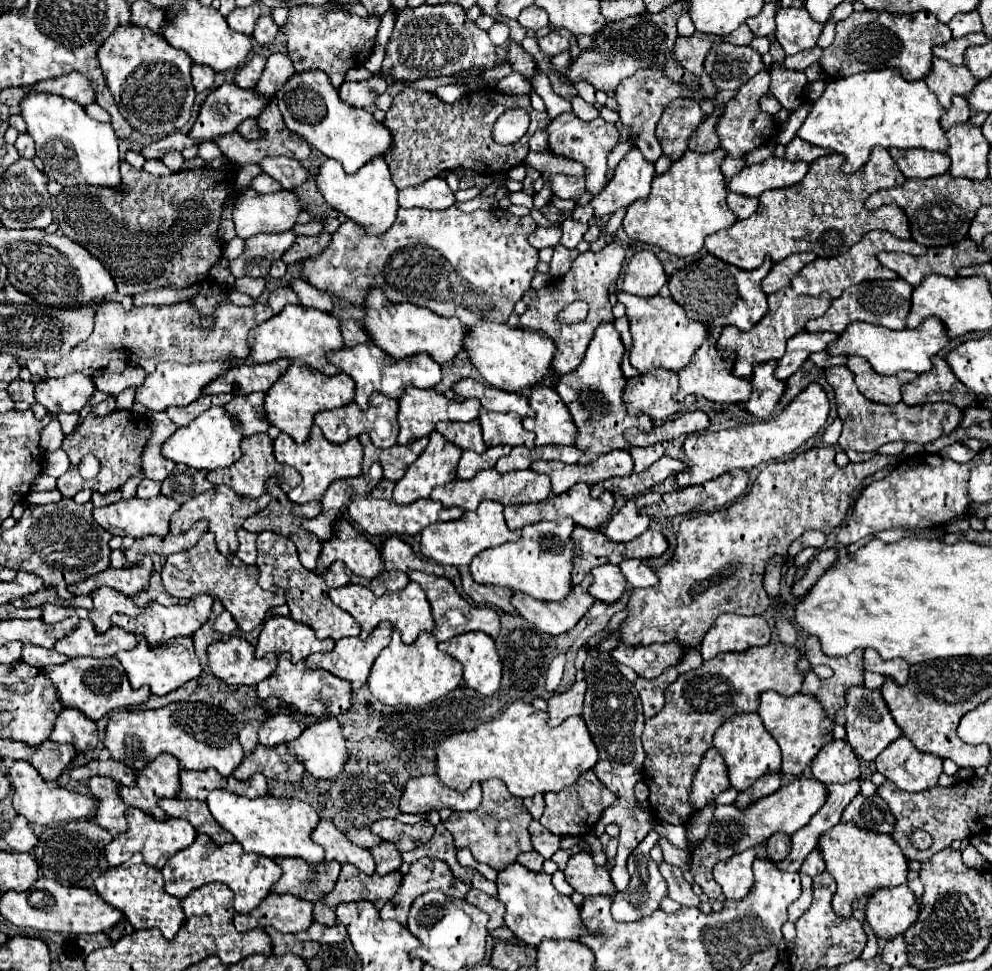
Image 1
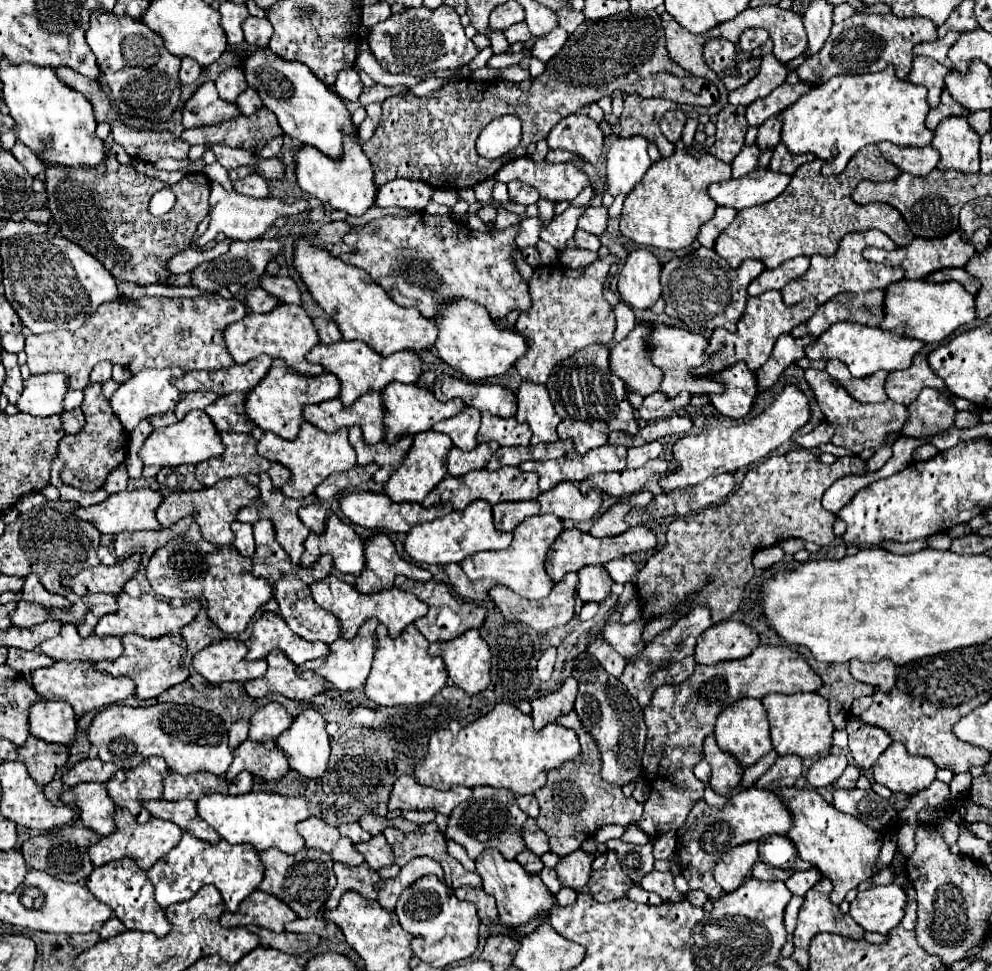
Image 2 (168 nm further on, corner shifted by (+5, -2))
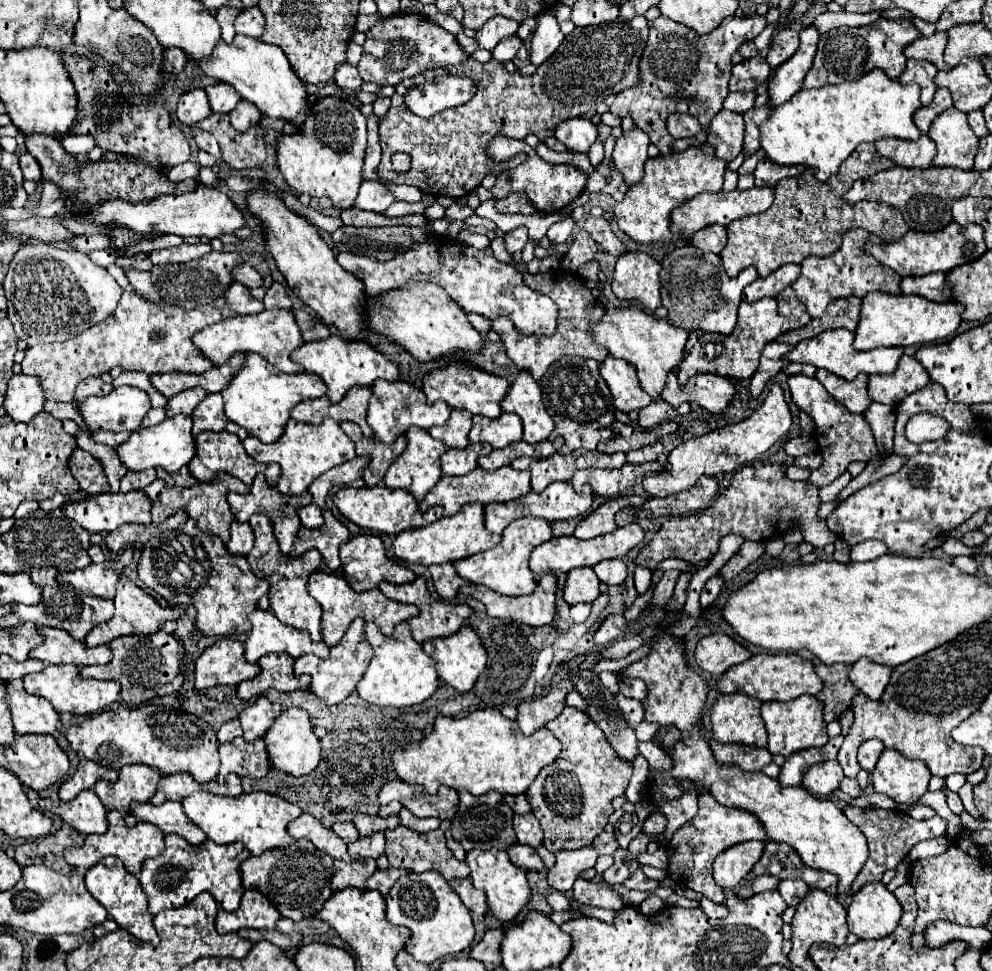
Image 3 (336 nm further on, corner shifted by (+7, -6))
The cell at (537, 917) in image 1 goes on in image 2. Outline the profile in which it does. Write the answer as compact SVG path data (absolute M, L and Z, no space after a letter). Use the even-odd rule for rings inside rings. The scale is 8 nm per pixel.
M485 850L485 852L481 852L479 858L475 860L475 866L477 866L477 874L481 876L483 890L487 894L495 896L499 918L507 926L515 928L515 926L527 924L533 918L537 918L543 912L547 912L555 904L551 892L541 882L539 874L525 872L525 868L519 862L515 862L515 860L503 860L499 850Z

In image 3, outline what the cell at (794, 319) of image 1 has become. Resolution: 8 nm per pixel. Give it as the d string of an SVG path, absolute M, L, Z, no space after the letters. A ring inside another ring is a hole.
M761 298L757 302L741 302L739 306L739 320L735 330L729 336L721 334L703 334L695 346L687 352L683 362L677 368L679 384L685 384L691 376L701 372L713 372L721 376L729 376L735 380L747 380L755 374L759 366L761 352L767 342L773 342L777 336L791 328L801 328L809 322L809 316L803 314L801 318L785 318L777 312L777 300L775 298Z

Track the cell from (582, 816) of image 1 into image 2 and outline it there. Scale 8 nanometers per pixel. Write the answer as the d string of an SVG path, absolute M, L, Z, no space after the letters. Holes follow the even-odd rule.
M573 712L559 716L557 724L565 728L573 728L579 736L581 754L575 760L567 760L561 768L553 768L547 772L547 782L543 788L535 792L535 798L541 806L537 824L549 836L551 852L557 856L567 856L569 852L581 848L583 840L595 836L595 832L605 824L621 824L637 822L643 812L643 804L633 798L625 798L617 784L611 784L601 778L601 754L591 734L583 728L579 716Z

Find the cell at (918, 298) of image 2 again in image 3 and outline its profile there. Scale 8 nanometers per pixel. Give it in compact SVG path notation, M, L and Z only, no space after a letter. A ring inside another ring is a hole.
M869 294L861 304L861 320L855 330L855 348L857 350L875 350L881 346L913 346L913 344L931 344L951 336L959 324L965 306L959 302L931 302L923 296L885 296Z

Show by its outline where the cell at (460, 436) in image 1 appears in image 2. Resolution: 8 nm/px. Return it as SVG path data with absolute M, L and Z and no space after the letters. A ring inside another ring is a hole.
M463 408L457 416L451 416L447 420L441 420L433 426L435 432L447 434L453 444L461 450L471 450L477 446L475 434L479 430L479 410L475 408Z

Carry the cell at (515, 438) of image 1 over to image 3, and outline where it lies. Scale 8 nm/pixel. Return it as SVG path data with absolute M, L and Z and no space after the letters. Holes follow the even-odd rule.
M501 414L501 418L491 420L485 416L473 416L473 428L469 432L471 442L487 442L493 448L505 448L513 442L523 440L521 418L517 414Z

